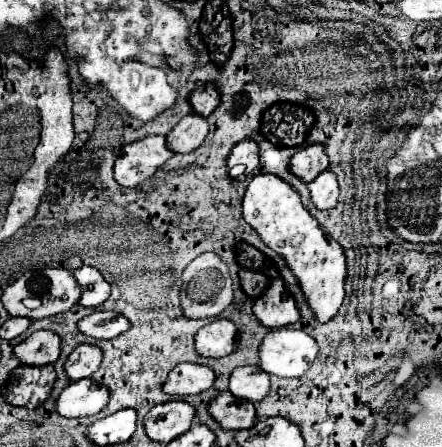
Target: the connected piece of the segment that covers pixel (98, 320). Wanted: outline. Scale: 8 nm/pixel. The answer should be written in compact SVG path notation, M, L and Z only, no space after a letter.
M93 312L85 316L83 320L79 320L77 328L91 338L103 340L103 338L121 336L123 332L131 328L131 322L123 314L117 314L117 312Z

